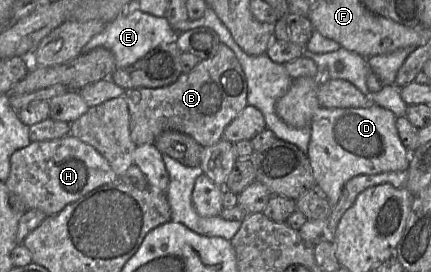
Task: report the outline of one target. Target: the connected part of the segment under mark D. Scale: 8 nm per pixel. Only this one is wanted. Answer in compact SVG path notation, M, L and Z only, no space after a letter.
M372 103L366 108L320 108L311 122L308 157L317 185L334 207L345 184L355 176L407 171L411 152L402 143L396 127L397 116Z

